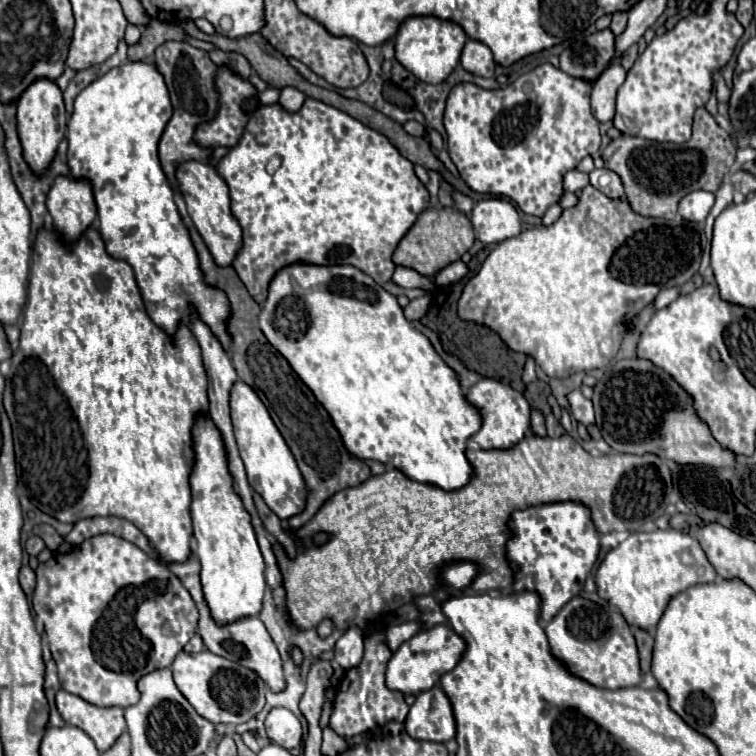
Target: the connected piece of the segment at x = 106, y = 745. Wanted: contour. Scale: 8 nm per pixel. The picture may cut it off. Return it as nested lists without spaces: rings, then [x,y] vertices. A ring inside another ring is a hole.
[[[63,688],[57,690],[55,704],[61,718],[67,724],[87,732],[93,738],[99,752],[109,750],[115,744],[115,740],[121,736],[121,732],[127,728],[121,708],[93,706],[83,698],[65,692]]]

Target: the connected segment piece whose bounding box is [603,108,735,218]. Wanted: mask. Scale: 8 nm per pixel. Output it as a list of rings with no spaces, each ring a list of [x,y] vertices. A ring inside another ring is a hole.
[[[699,108],[695,112],[693,136],[685,144],[653,142],[639,136],[621,136],[613,140],[603,152],[605,166],[619,174],[625,186],[631,208],[641,216],[675,218],[679,200],[693,190],[715,192],[723,176],[735,162],[735,144],[731,136],[713,120],[713,116]],[[671,184],[671,190],[669,190]]]

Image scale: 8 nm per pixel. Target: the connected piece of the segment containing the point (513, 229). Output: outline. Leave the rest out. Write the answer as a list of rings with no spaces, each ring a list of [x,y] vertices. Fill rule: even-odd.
[[[487,198],[475,204],[471,212],[475,236],[485,242],[503,242],[521,232],[521,218],[515,206],[503,198]]]

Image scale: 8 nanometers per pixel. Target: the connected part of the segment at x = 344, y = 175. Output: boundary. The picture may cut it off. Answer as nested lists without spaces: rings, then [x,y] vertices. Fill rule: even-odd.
[[[305,100],[303,108],[299,112],[295,112],[295,114],[285,112],[279,104],[259,106],[251,114],[239,144],[235,148],[231,148],[227,156],[223,156],[223,160],[217,164],[217,170],[219,170],[219,174],[223,176],[223,180],[227,182],[229,190],[231,190],[231,212],[239,220],[241,228],[243,228],[243,250],[235,258],[233,268],[239,274],[241,282],[247,286],[249,294],[259,304],[263,304],[265,298],[267,298],[267,286],[269,286],[269,280],[273,278],[273,274],[279,268],[283,268],[287,264],[293,264],[297,260],[303,260],[303,262],[309,262],[309,264],[323,264],[323,266],[351,264],[351,266],[357,266],[361,272],[369,274],[379,284],[389,282],[393,272],[395,272],[395,264],[391,260],[393,250],[397,248],[401,238],[407,234],[407,230],[415,224],[417,216],[423,210],[429,208],[429,192],[419,182],[419,178],[413,174],[413,164],[407,158],[403,158],[399,154],[399,150],[395,150],[395,146],[383,134],[379,134],[377,130],[371,130],[369,126],[363,126],[361,122],[351,118],[349,114],[345,114],[345,112],[341,112],[341,110],[333,108],[333,106],[327,106],[323,102],[317,102],[317,100]]]

